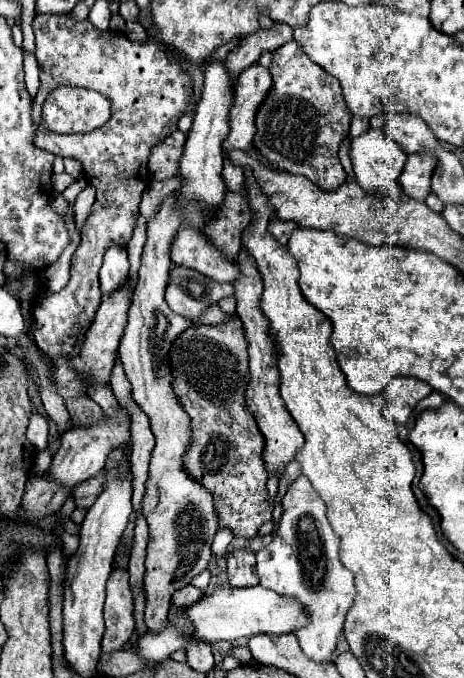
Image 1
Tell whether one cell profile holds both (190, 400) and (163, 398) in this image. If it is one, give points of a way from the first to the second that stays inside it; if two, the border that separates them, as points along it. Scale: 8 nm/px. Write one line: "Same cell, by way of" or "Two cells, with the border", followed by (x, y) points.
Two cells, with the border (173, 345), (169, 350), (169, 359), (167, 361), (170, 377), (172, 377), (171, 386), (177, 400), (190, 418), (191, 441), (184, 455)

